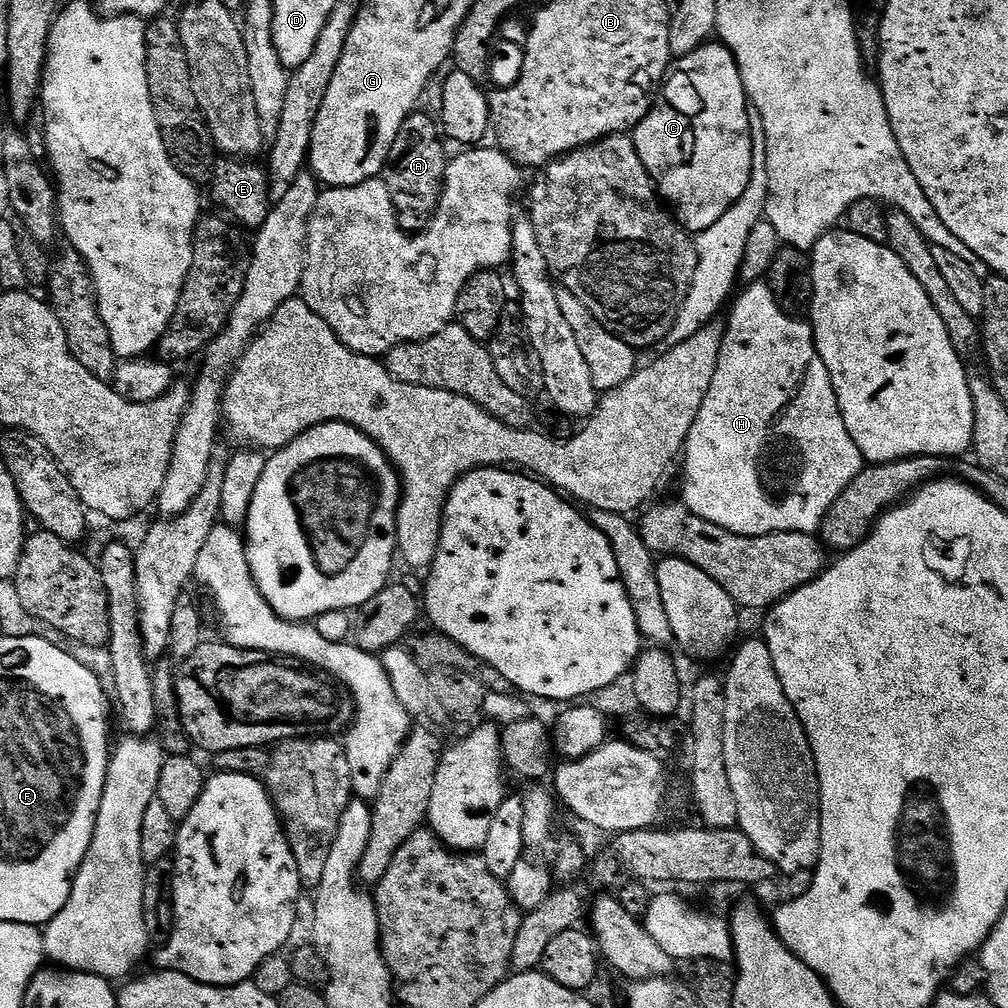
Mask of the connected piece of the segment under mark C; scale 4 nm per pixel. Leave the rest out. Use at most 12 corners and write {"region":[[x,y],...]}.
{"region":[[719,42],[669,67],[631,133],[689,234],[752,177],[750,101]]}

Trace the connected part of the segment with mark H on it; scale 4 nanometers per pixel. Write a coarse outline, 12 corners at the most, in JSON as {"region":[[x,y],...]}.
{"region":[[752,282],[682,503],[815,533],[866,467],[812,325]]}

